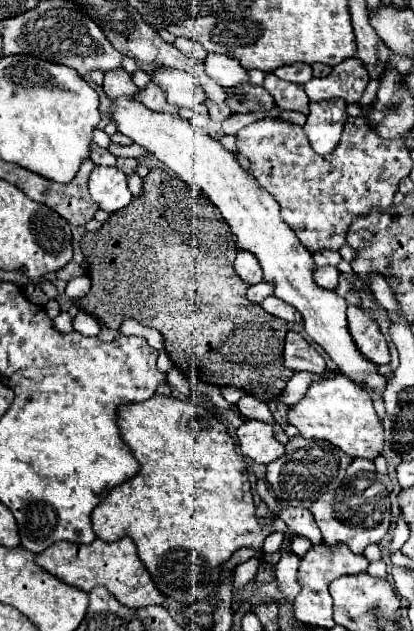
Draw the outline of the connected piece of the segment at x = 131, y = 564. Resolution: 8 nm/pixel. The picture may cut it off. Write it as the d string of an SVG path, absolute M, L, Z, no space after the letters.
M122 537L112 543L94 539L90 545L58 541L58 543L52 543L46 551L34 555L34 561L42 569L46 569L50 575L54 575L60 581L74 585L86 593L98 585L104 585L122 605L126 605L130 609L164 603L164 597L158 595L158 589L156 589L154 581L150 579L144 563L138 559L136 545L130 537Z

